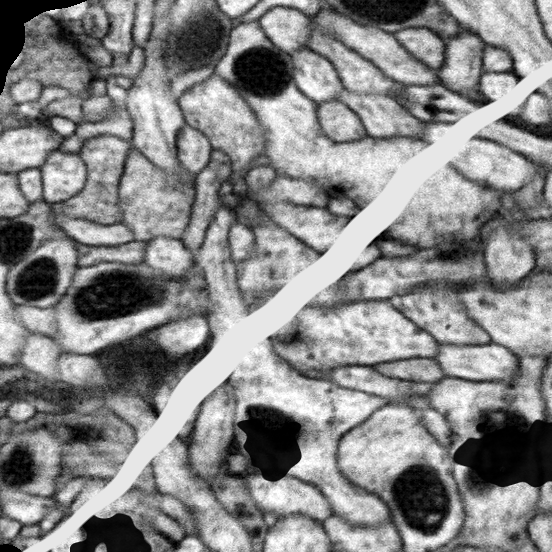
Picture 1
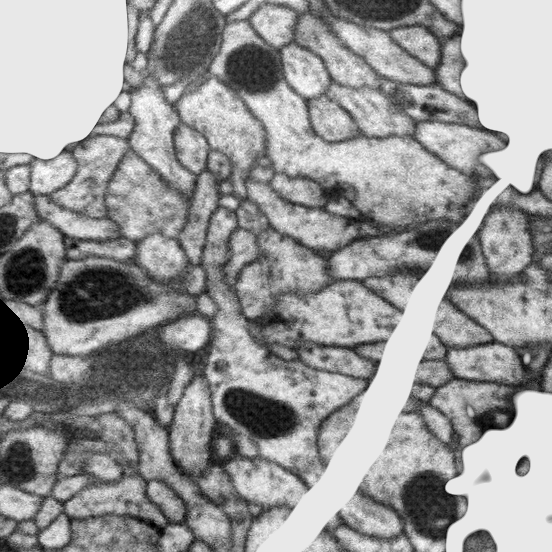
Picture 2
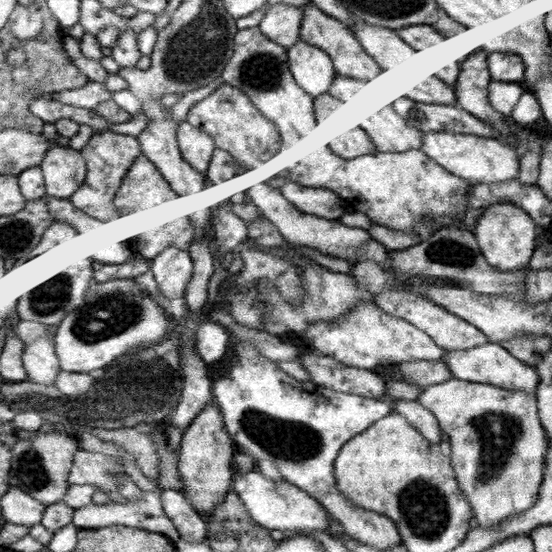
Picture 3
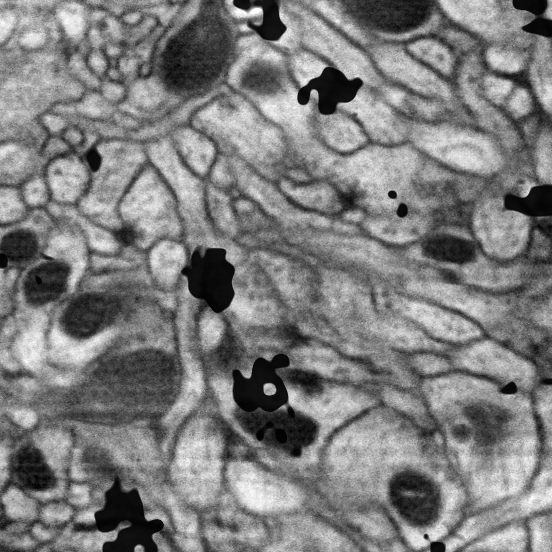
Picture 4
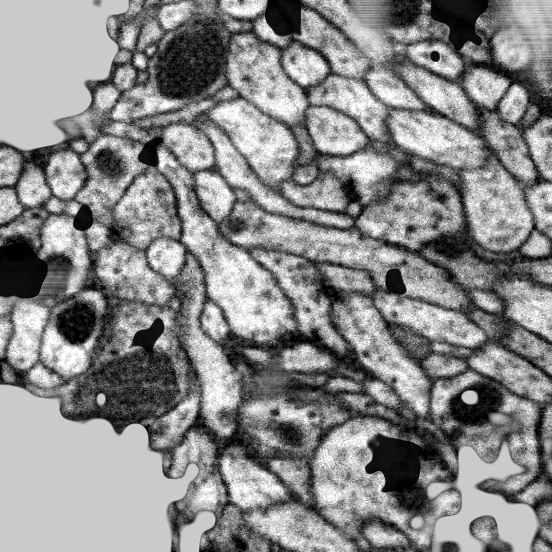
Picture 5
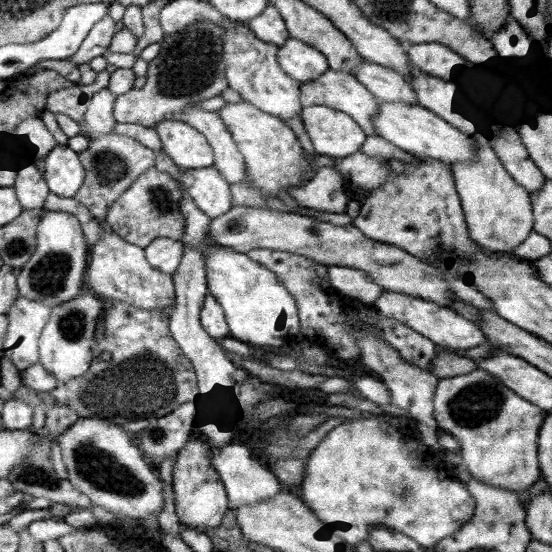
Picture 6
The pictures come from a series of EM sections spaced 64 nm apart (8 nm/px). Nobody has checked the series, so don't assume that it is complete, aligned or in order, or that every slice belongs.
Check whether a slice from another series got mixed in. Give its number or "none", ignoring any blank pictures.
none

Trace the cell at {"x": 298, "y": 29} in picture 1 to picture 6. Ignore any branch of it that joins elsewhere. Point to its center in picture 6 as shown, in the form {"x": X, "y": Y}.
{"x": 270, "y": 25}

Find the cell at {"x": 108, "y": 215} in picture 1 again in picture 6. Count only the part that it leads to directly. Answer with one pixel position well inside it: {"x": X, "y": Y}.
{"x": 113, "y": 162}

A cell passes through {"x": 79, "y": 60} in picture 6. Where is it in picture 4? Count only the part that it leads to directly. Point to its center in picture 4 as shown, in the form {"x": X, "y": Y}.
{"x": 104, "y": 29}

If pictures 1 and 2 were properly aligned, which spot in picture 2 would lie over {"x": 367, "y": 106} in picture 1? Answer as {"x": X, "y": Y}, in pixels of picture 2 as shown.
{"x": 361, "y": 105}

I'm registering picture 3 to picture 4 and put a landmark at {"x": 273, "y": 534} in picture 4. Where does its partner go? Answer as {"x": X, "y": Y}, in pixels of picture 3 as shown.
{"x": 280, "y": 547}

